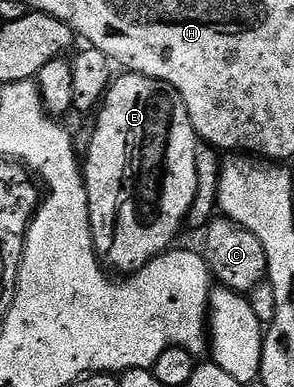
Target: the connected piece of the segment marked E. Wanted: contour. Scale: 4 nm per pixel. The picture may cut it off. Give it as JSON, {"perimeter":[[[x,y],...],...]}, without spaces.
{"perimeter":[[[123,72],[121,75],[115,76],[114,84],[106,93],[106,100],[102,102],[97,110],[97,117],[98,122],[94,125],[94,134],[90,137],[90,150],[84,153],[84,176],[86,178],[86,190],[88,191],[88,207],[90,208],[90,226],[94,236],[94,250],[98,252],[98,259],[107,270],[118,275],[133,275],[139,269],[144,268],[149,261],[167,252],[175,244],[174,236],[181,231],[182,225],[184,229],[187,224],[190,208],[196,199],[196,187],[198,186],[196,147],[200,144],[200,138],[192,127],[188,107],[184,107],[184,99],[180,99],[177,91],[168,83],[145,77],[142,73]]]}

